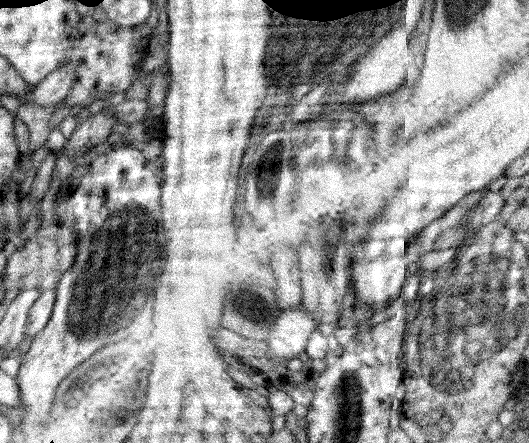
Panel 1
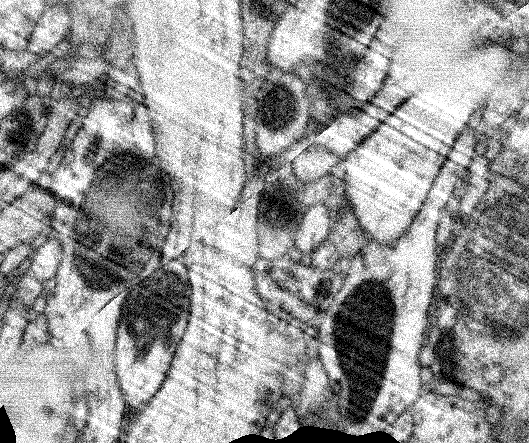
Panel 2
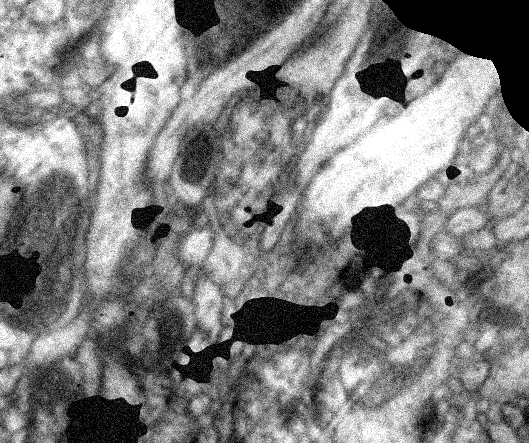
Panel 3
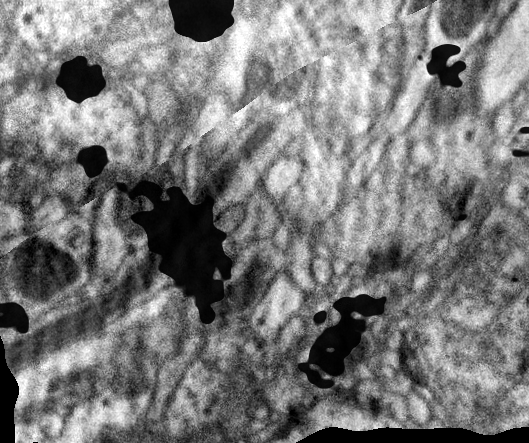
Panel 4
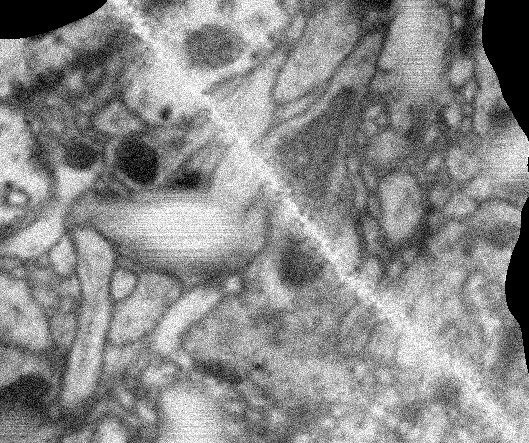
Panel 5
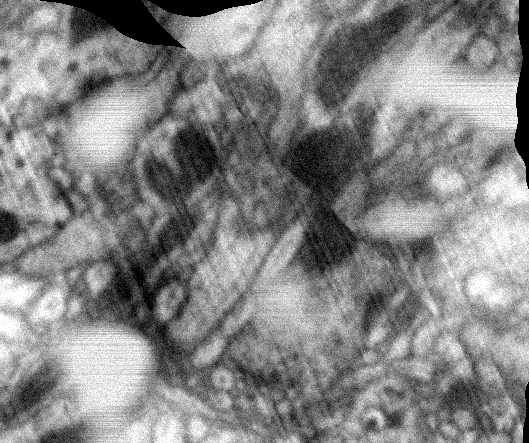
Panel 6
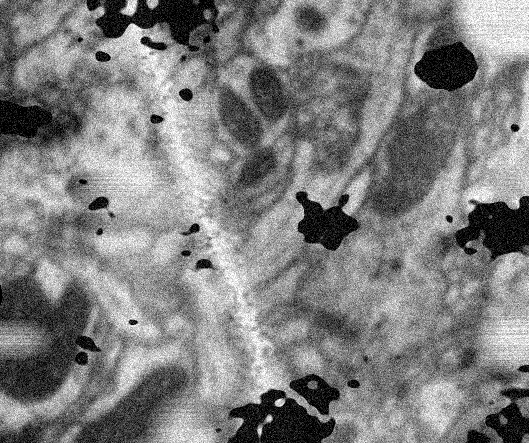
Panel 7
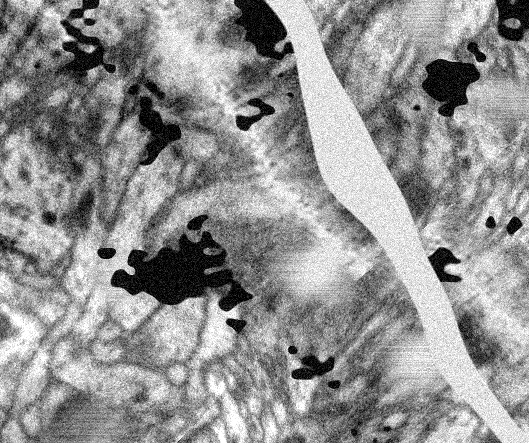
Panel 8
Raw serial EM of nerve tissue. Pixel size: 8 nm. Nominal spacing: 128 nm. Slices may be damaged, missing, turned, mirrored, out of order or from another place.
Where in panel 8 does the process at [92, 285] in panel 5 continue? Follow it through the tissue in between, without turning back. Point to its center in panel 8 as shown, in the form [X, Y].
[154, 183]

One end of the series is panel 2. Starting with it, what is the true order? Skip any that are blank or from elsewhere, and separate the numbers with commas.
2, 1, 3, 4, 6, 7, 5, 8

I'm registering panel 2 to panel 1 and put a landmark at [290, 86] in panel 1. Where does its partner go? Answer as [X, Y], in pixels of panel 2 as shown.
[255, 22]

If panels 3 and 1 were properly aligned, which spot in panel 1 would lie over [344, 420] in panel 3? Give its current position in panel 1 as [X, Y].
[415, 399]

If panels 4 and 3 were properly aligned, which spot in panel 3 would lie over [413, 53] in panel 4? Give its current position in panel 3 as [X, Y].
[312, 123]

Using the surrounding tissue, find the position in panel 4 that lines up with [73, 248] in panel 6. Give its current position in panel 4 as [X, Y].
[135, 161]

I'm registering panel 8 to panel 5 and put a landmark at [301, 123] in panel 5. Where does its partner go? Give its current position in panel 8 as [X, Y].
[386, 108]

